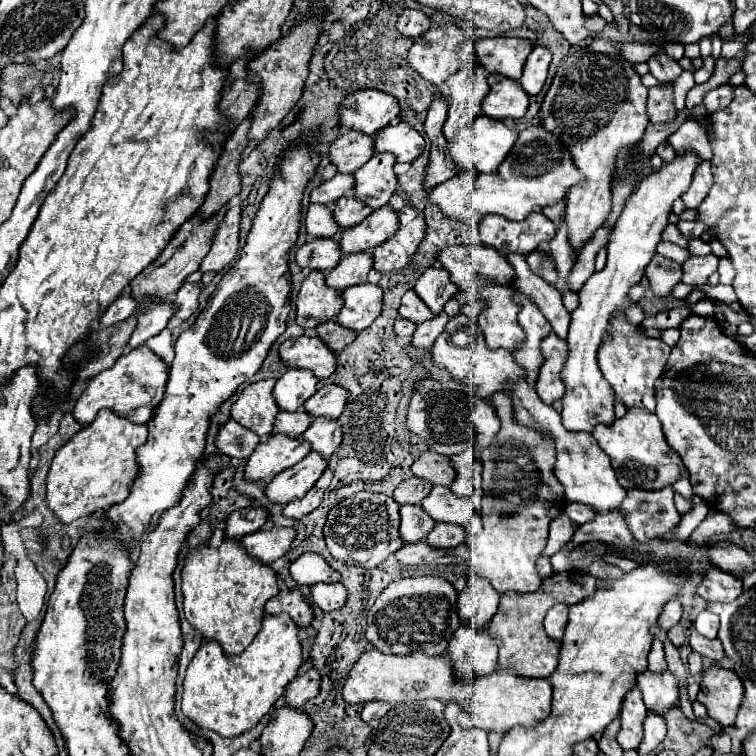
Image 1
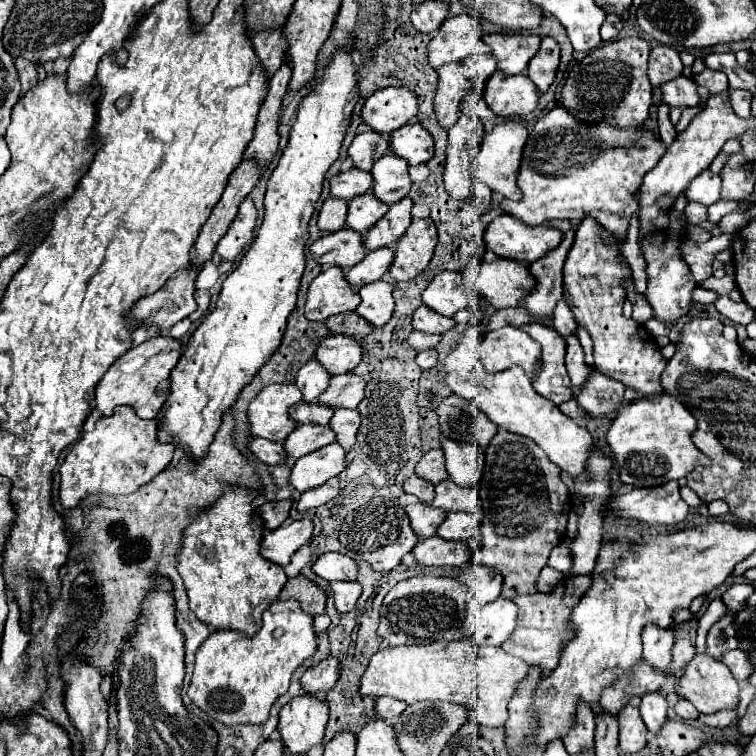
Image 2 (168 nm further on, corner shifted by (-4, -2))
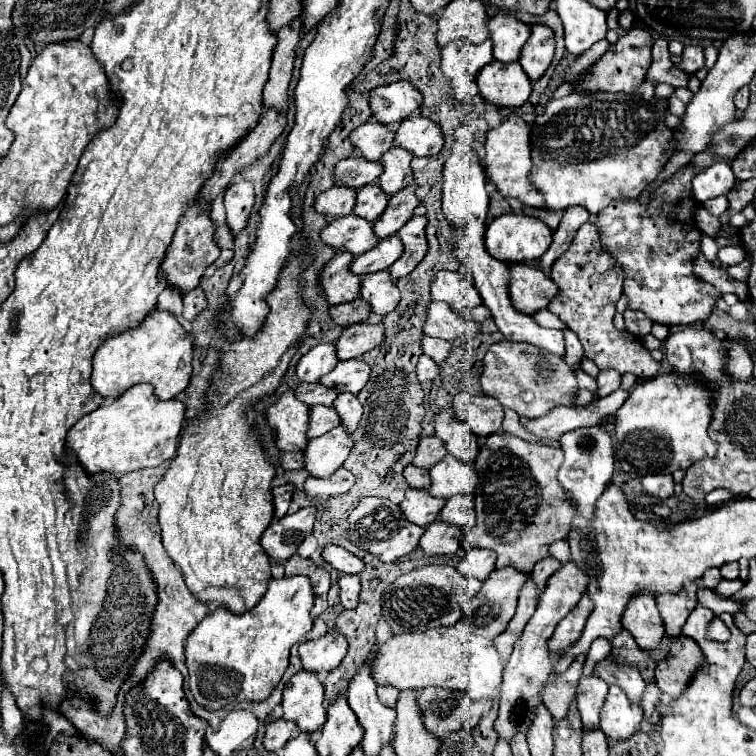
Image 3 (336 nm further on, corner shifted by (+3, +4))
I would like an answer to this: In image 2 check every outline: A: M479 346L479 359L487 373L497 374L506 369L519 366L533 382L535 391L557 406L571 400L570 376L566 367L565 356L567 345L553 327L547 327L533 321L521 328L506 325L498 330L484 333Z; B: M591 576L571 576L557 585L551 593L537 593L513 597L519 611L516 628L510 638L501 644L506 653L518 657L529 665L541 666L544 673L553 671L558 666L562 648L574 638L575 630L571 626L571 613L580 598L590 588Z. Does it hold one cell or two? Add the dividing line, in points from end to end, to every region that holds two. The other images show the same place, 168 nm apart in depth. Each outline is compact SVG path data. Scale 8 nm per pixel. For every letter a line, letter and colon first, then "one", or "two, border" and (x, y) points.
A: two, border (520, 330), (524, 330), (540, 347), (540, 368), (532, 381)
B: one

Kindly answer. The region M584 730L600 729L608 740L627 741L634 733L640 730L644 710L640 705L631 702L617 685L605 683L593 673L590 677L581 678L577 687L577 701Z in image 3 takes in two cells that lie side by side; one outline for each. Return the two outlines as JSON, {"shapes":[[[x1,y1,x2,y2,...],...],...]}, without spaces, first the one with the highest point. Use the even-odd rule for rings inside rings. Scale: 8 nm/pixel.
{"shapes":[[[595,673,590,677,581,678,579,681,576,706,578,707,584,730,591,731,600,729,601,711,605,698,607,698,608,686,608,683,605,683,605,681,596,676]],[[617,685,608,686,607,698,601,711,600,731,608,740,627,741,640,730,644,710,631,702]]]}

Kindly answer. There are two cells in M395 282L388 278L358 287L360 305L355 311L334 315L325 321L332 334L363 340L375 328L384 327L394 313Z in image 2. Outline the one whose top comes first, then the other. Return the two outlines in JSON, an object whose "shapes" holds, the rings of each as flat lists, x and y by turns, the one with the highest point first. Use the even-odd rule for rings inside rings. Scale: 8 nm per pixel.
{"shapes":[[[388,278,358,287,361,302,355,312,374,328,384,327,394,313,394,287,395,282]],[[355,311,334,315,325,321,325,324,332,334,342,334,361,340,375,329,374,326,371,326,366,319,363,319]]]}

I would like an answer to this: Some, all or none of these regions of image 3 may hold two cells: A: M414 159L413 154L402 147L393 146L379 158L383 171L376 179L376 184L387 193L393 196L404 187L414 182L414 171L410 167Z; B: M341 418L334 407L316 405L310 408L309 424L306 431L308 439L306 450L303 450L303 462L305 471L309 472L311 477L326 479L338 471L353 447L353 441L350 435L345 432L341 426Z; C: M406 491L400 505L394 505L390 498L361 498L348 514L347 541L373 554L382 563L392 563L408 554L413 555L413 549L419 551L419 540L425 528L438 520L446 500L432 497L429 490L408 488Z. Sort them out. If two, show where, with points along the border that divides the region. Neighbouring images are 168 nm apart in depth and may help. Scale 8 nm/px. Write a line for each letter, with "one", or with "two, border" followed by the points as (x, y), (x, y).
A: one
B: two, border (339, 425), (320, 436), (308, 440)
C: two, border (400, 505), (400, 510), (410, 522), (424, 528)

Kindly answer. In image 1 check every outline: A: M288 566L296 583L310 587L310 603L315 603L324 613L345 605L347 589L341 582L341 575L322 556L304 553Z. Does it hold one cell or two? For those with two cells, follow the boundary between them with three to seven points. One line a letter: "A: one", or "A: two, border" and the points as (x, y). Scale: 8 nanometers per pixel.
A: two, border (340, 582), (317, 582), (310, 588)

